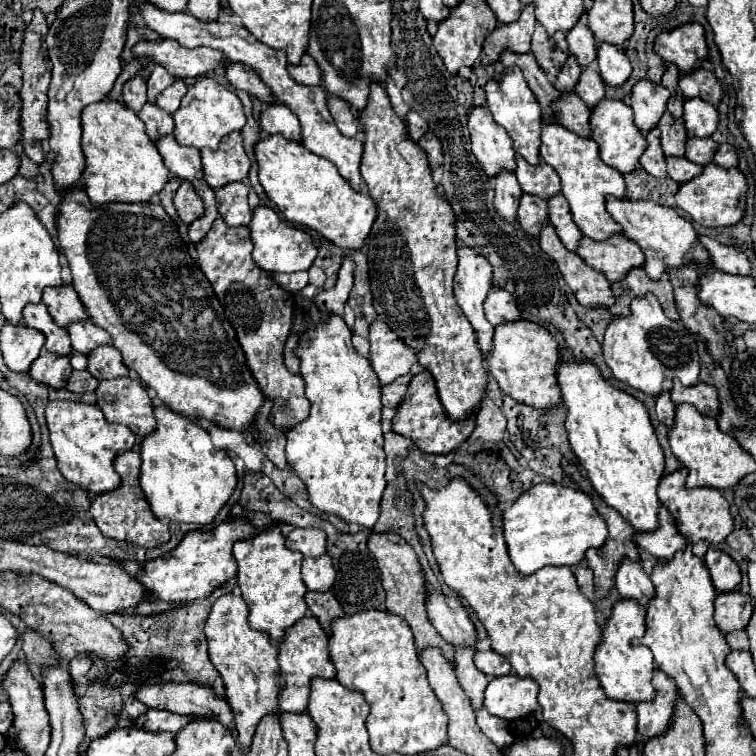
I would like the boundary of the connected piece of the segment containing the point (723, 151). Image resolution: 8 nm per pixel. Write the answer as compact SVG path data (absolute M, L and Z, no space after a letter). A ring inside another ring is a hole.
M721 144L713 156L713 164L707 164L699 176L695 176L689 182L679 186L679 190L675 194L677 206L683 212L687 212L695 222L699 222L701 226L707 226L707 228L731 226L731 224L739 222L743 218L747 182L745 182L745 176L733 166L737 166L737 154L733 150L733 146ZM723 168L729 168L729 170L723 170Z

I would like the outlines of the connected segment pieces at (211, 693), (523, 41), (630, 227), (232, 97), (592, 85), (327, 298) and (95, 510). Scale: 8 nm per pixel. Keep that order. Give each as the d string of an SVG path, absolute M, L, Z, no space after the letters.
M151 682L151 684L141 684L139 692L135 694L143 704L147 704L149 708L159 708L159 710L169 710L173 714L185 714L185 716L203 716L203 718L211 718L217 720L221 726L229 728L231 732L235 730L235 712L229 706L229 702L221 696L215 694L215 690L211 686L203 686L203 684L193 684L193 682Z
M525 6L515 22L509 24L499 22L483 42L483 52L487 60L497 62L499 54L507 48L513 52L527 52L533 28L535 28L535 10L531 10L531 6Z
M607 198L607 212L613 216L613 220L617 224L621 224L623 234L627 238L631 238L633 242L639 244L639 248L645 254L645 262L643 262L643 270L647 272L649 278L657 280L661 278L661 274L673 266L683 266L689 260L695 260L697 264L709 264L707 252L703 250L703 246L697 242L697 234L691 226L691 222L683 220L675 208L669 206L661 206L653 200L631 200L631 198Z
M201 78L193 86L189 86L179 110L173 114L175 120L175 130L173 136L179 144L193 146L193 148L211 148L219 146L219 140L235 130L241 130L245 124L245 114L243 106L237 98L237 94L213 78Z
M589 64L583 70L583 74L575 86L575 92L579 94L579 98L583 98L583 102L587 106L595 106L595 102L599 102L599 98L605 96L605 82L599 78L595 64Z
M345 256L343 264L341 264L341 270L339 270L339 280L337 280L335 288L315 294L313 302L323 312L335 312L335 314L343 316L343 304L347 302L351 286L353 286L353 270L355 270L355 262L349 256Z
M129 450L123 452L115 458L115 470L121 476L121 486L111 490L111 492L103 492L97 494L91 500L91 516L97 524L97 528L107 536L107 538L115 538L115 540L123 540L123 542L133 542L145 548L155 548L163 542L167 542L169 538L169 528L167 522L161 522L159 518L155 518L155 514L151 512L143 490L139 488L139 466L141 466L141 458L137 450Z

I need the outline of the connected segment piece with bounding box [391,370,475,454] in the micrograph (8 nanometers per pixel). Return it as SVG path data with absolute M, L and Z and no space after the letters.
M425 370L413 376L401 404L395 410L397 410L397 414L395 414L393 422L391 422L393 432L409 438L421 452L427 452L427 454L449 454L461 442L465 442L469 438L469 434L473 432L473 428L475 428L475 418L453 422L453 420L449 420L445 416L443 406L441 406L439 396L437 396L435 380Z

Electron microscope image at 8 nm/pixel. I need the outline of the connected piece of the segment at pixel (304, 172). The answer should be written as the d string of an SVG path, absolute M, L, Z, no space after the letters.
M267 104L259 114L259 124L261 130L269 134L255 142L259 182L265 188L269 200L275 202L287 222L313 228L341 248L359 250L375 220L375 202L351 190L333 162L311 154L303 144L299 144L299 120L285 104Z

